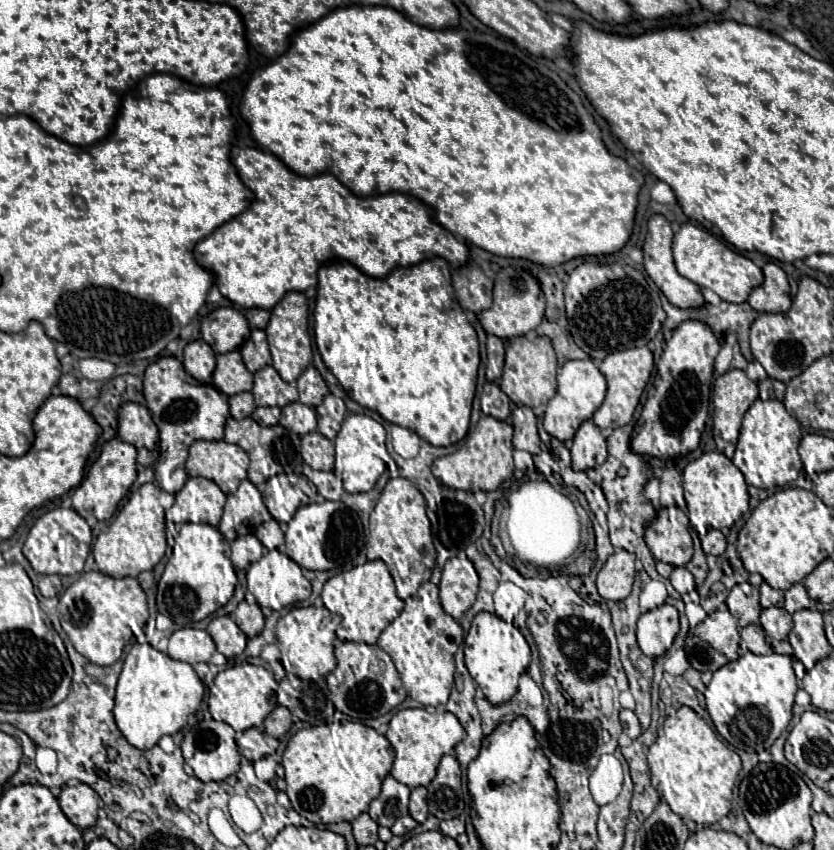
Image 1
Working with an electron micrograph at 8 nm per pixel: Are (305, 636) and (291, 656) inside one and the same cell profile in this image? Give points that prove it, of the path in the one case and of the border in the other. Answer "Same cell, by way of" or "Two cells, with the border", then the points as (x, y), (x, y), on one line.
Same cell, by way of (297, 645)

